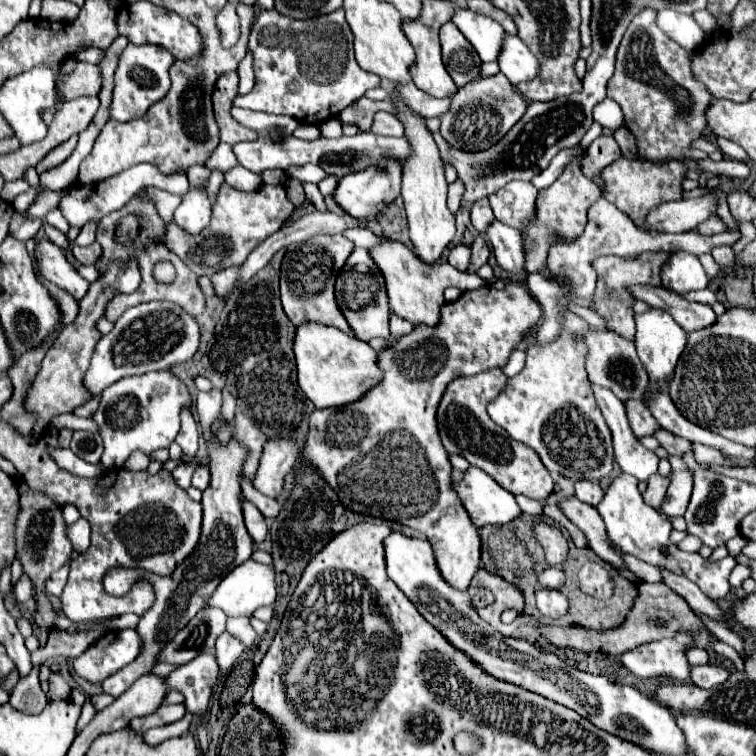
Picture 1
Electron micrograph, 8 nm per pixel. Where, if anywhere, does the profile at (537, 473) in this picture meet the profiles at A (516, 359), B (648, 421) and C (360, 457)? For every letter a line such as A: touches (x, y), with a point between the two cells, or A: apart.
A: touches (504, 373)
B: apart
C: touches (443, 394)

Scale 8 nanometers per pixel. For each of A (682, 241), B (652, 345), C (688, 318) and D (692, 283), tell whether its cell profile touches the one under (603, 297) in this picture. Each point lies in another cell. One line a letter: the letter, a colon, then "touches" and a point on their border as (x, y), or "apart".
A: touches (620, 256)
B: touches (635, 327)
C: touches (642, 284)
D: touches (661, 268)

